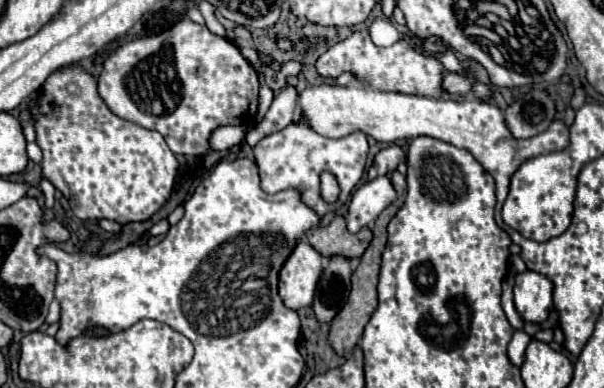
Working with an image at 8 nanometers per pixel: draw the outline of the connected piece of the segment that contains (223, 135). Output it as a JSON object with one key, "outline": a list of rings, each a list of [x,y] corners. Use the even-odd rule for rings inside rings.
{"outline":[[[239,124],[239,126],[221,126],[217,128],[211,138],[209,138],[209,146],[215,152],[223,152],[229,150],[237,144],[241,144],[245,140],[245,134],[251,130],[251,124]]]}

